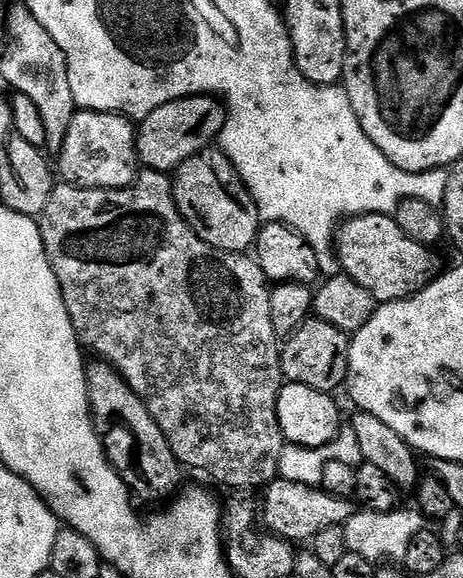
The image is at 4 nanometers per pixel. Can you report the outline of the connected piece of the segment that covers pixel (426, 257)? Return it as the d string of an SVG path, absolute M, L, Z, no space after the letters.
M357 214L346 219L335 231L334 252L338 269L357 280L379 304L411 298L441 273L436 251L409 240L390 214Z

